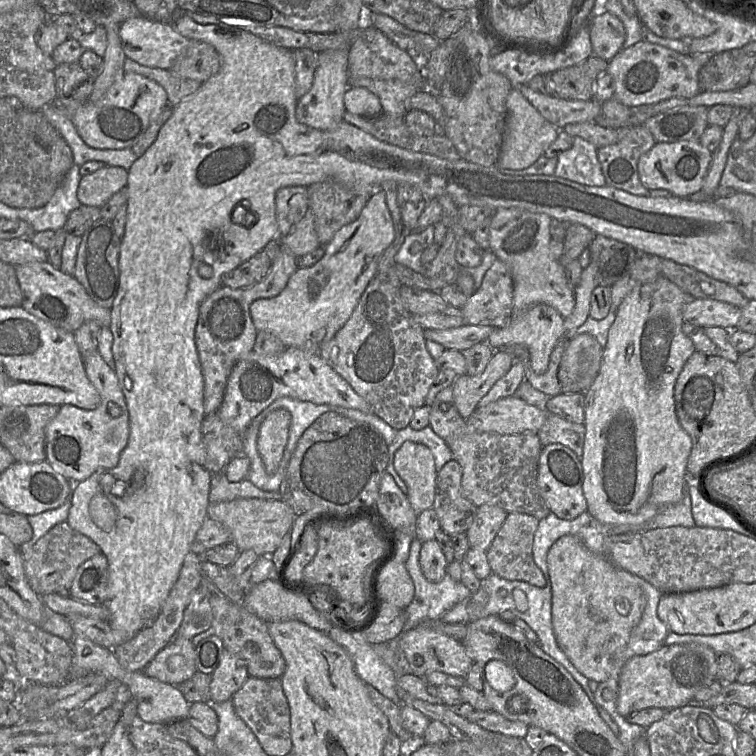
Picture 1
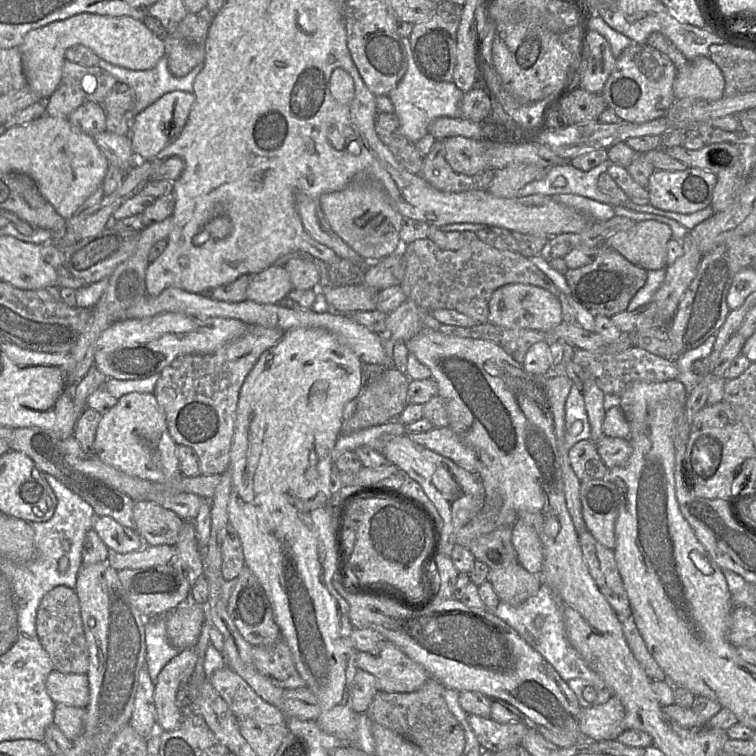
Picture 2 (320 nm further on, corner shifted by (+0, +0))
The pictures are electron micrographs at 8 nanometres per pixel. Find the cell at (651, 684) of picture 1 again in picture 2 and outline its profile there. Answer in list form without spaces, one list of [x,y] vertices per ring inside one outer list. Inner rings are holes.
[[[611,695],[603,705],[581,708],[580,732],[589,740],[613,740],[626,730],[625,710],[620,700]]]

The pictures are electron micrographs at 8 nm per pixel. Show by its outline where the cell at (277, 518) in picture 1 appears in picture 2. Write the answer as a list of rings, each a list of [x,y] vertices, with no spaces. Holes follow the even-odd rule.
[[[137,501],[133,507],[135,530],[146,545],[174,545],[184,520],[173,511],[150,501]]]

